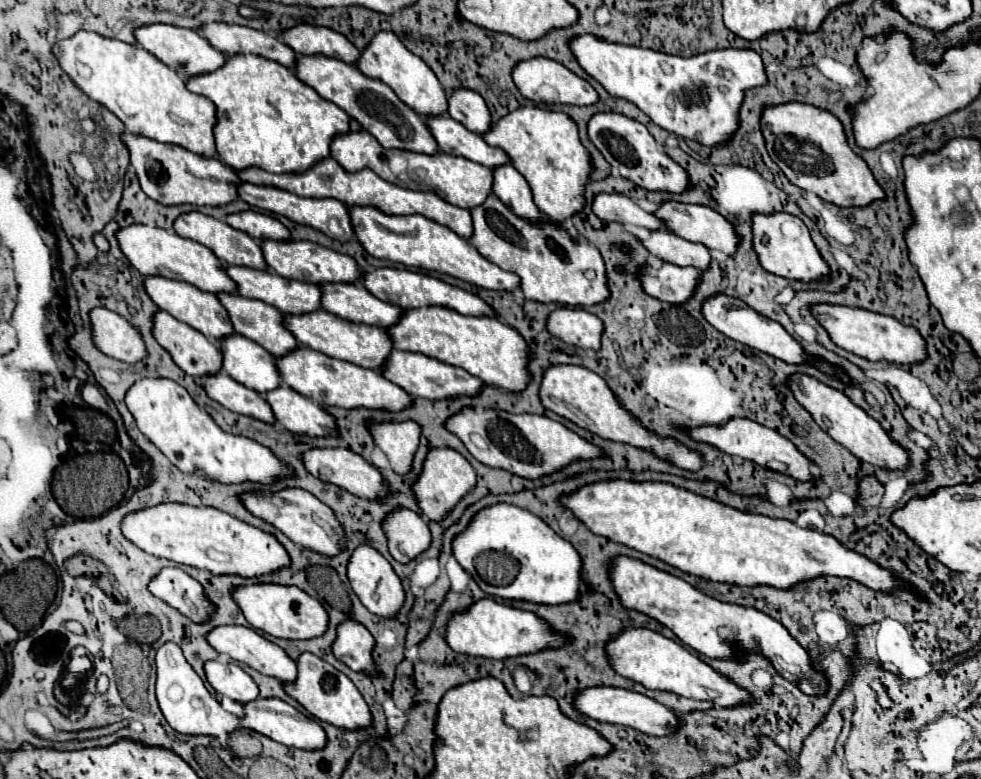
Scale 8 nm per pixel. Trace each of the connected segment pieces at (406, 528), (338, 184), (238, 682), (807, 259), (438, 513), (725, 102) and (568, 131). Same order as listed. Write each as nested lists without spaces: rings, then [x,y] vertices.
[[[409,509],[391,513],[383,523],[389,539],[389,553],[399,563],[411,563],[431,545],[431,531],[427,523]]]
[[[325,159],[301,175],[299,173],[297,175],[273,175],[273,173],[265,173],[261,169],[245,169],[239,173],[239,177],[245,183],[277,187],[277,189],[295,193],[299,197],[319,197],[319,199],[331,197],[331,199],[337,199],[341,203],[347,203],[349,207],[355,207],[355,205],[377,207],[379,211],[383,211],[387,215],[415,215],[417,213],[417,215],[423,215],[423,217],[439,223],[439,225],[449,227],[451,231],[455,231],[463,239],[471,239],[471,235],[473,235],[473,219],[471,219],[471,213],[467,209],[455,207],[431,191],[409,191],[409,189],[397,187],[397,185],[381,179],[379,175],[375,175],[371,169],[347,173],[335,159]]]
[[[207,661],[205,673],[207,681],[219,695],[225,695],[237,703],[249,703],[259,697],[257,683],[235,663]]]
[[[775,213],[775,215],[755,215],[753,217],[753,235],[755,235],[755,251],[763,269],[773,275],[785,277],[789,281],[821,281],[831,277],[829,265],[823,261],[821,253],[817,251],[809,229],[805,223],[789,213]]]
[[[439,447],[439,449],[431,449],[425,465],[423,465],[423,473],[419,475],[419,479],[413,485],[413,491],[417,495],[419,507],[423,511],[423,515],[429,521],[437,521],[441,523],[451,511],[453,507],[477,485],[477,473],[471,467],[471,463],[459,455],[457,451],[449,449],[449,447]]]
[[[581,35],[571,41],[571,51],[575,53],[579,65],[593,79],[597,79],[607,89],[609,95],[635,103],[661,129],[671,131],[683,139],[693,139],[705,147],[717,147],[729,143],[729,137],[737,133],[737,113],[745,97],[745,89],[761,87],[767,81],[761,57],[755,51],[747,49],[719,49],[693,57],[673,57],[643,47],[609,43],[593,35]]]
[[[519,107],[493,123],[493,129],[483,139],[503,149],[515,169],[529,181],[535,205],[555,223],[565,223],[585,207],[585,185],[591,181],[591,155],[579,139],[577,123],[561,111],[539,107]]]

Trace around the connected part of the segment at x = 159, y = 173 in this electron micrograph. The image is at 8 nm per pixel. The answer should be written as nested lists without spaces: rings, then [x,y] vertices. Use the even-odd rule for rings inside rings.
[[[125,133],[123,143],[129,147],[131,165],[137,171],[141,189],[155,201],[163,205],[209,205],[223,207],[237,199],[237,187],[243,183],[233,169],[229,169],[219,159],[205,159],[179,145],[167,145],[145,137],[135,137]]]

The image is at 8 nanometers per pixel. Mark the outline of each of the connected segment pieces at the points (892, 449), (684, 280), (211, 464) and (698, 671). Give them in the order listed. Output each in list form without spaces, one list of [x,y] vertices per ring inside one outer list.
[[[793,375],[789,381],[789,389],[793,391],[795,399],[813,415],[815,423],[829,433],[837,443],[841,443],[845,449],[849,449],[857,459],[867,461],[881,469],[897,469],[905,471],[909,467],[909,451],[895,443],[887,431],[869,417],[861,407],[857,407],[845,393],[823,385],[821,381],[809,377],[809,375]]]
[[[665,263],[661,269],[647,265],[643,269],[643,289],[665,303],[683,305],[693,297],[695,289],[701,283],[701,271],[693,267],[679,267]]]
[[[143,379],[143,381],[137,381],[137,383],[127,391],[125,403],[127,403],[129,411],[131,411],[133,417],[135,417],[139,431],[141,431],[153,445],[157,445],[157,447],[165,453],[165,457],[171,457],[171,463],[173,463],[175,467],[179,467],[183,473],[203,475],[205,479],[213,479],[213,481],[219,481],[219,483],[225,483],[225,485],[239,485],[239,483],[245,483],[245,481],[271,485],[271,483],[275,483],[277,479],[293,477],[293,471],[291,471],[279,457],[275,457],[269,447],[265,447],[265,445],[261,445],[261,443],[249,439],[249,437],[231,435],[231,433],[221,431],[221,427],[213,421],[213,417],[209,417],[209,413],[205,413],[205,409],[201,409],[201,407],[191,399],[191,395],[189,395],[181,385],[177,385],[177,383],[171,381],[171,379]]]
[[[635,627],[625,629],[619,637],[609,641],[607,657],[619,675],[641,683],[645,689],[659,689],[681,697],[711,701],[717,707],[737,707],[737,705],[755,703],[753,695],[747,689],[733,683],[727,675],[715,671],[699,657],[691,655],[683,645],[649,629],[635,629]]]

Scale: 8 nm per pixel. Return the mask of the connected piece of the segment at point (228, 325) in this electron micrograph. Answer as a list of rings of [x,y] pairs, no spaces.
[[[145,277],[145,289],[157,307],[171,313],[175,319],[187,323],[189,327],[201,331],[211,341],[213,339],[221,341],[221,339],[231,337],[235,333],[227,309],[221,305],[221,301],[213,293],[199,291],[197,287],[193,287],[185,281],[173,281],[173,279],[165,279],[165,277]]]

